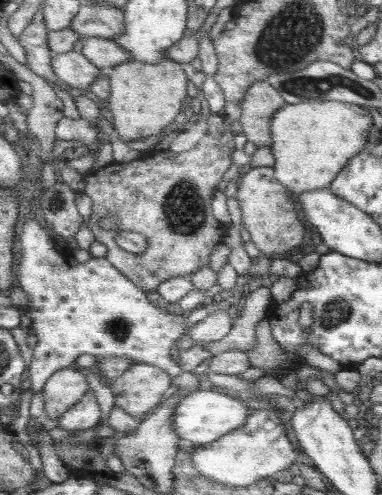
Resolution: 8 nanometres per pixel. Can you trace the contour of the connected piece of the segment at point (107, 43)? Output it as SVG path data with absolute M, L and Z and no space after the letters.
M83 36L79 40L82 43L82 53L96 67L111 69L131 59L131 53L125 52L111 38Z

